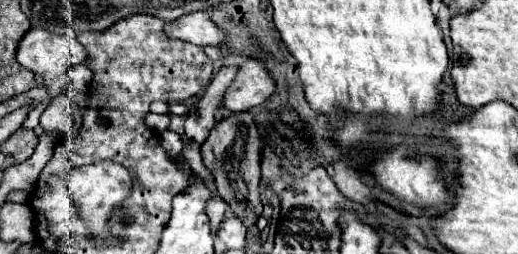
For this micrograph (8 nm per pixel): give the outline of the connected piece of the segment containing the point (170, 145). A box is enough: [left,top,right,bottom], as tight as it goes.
[160,130,184,160]

